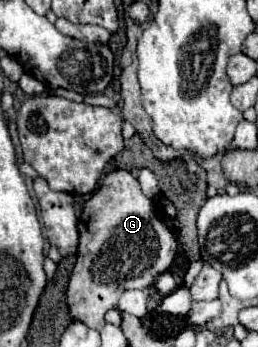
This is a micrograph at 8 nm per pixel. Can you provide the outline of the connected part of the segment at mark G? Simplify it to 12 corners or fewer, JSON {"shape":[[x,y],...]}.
{"shape":[[128,171],[86,201],[66,301],[104,327],[168,271],[176,237]]}

